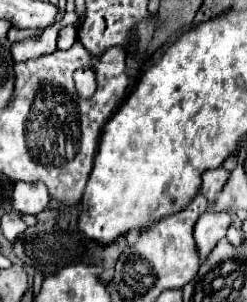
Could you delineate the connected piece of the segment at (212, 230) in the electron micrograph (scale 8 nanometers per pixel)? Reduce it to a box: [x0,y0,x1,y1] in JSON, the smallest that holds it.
[195,209,231,259]

